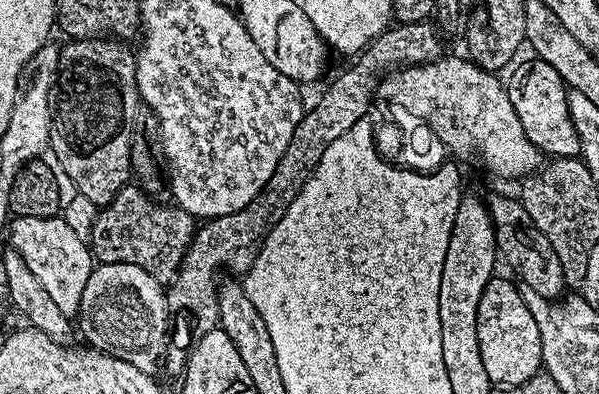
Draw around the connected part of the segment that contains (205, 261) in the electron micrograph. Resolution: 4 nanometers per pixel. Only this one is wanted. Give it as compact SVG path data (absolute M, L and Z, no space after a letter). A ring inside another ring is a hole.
M429 21L397 23L388 27L350 62L354 63L318 97L317 104L302 114L299 125L295 125L295 133L291 133L291 141L287 141L287 149L283 149L283 157L279 157L279 165L275 165L275 173L271 173L267 185L263 185L263 189L249 205L235 213L202 222L198 226L191 245L185 250L181 270L165 292L165 303L171 312L171 335L174 340L196 341L207 332L218 330L219 283L218 280L213 280L213 275L219 274L226 267L235 274L232 276L243 277L251 269L251 265L255 265L255 257L263 249L271 229L275 229L283 213L291 209L291 201L299 197L303 185L307 185L307 181L313 176L313 170L319 165L319 157L327 153L327 145L331 145L335 137L343 137L343 133L364 120L361 118L368 113L369 106L375 103L377 86L386 73L400 67L414 67L442 58L440 33L442 34Z

